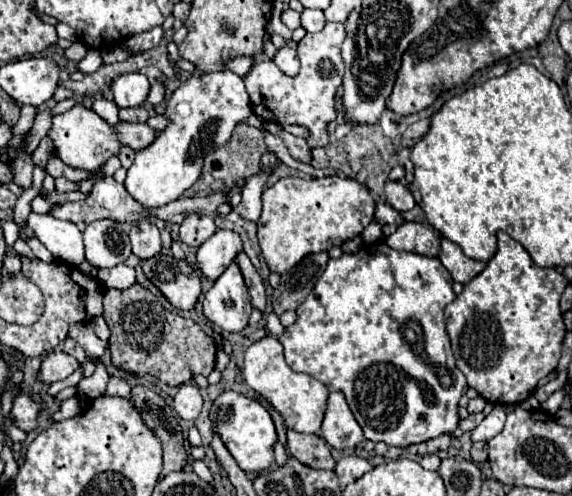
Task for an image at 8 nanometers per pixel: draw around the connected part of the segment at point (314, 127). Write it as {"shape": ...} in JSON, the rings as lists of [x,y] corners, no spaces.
{"shape":[[[326,23],[326,27],[318,33],[306,33],[306,37],[298,43],[300,57],[300,73],[296,77],[284,75],[272,59],[258,61],[252,65],[250,73],[244,77],[252,111],[262,121],[278,123],[278,125],[300,125],[310,131],[306,137],[308,145],[326,147],[328,145],[328,123],[336,121],[336,91],[342,85],[344,61],[340,55],[342,41],[346,37],[342,23]]]}

